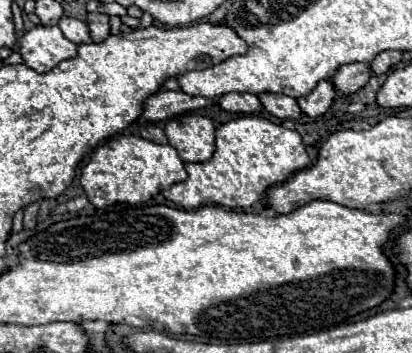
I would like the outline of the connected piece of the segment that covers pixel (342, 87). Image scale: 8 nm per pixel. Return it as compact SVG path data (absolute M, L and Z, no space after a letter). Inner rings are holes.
M350 63L350 65L342 65L336 71L336 75L332 77L332 85L338 93L352 95L358 89L362 89L370 77L372 77L372 71L368 63Z

